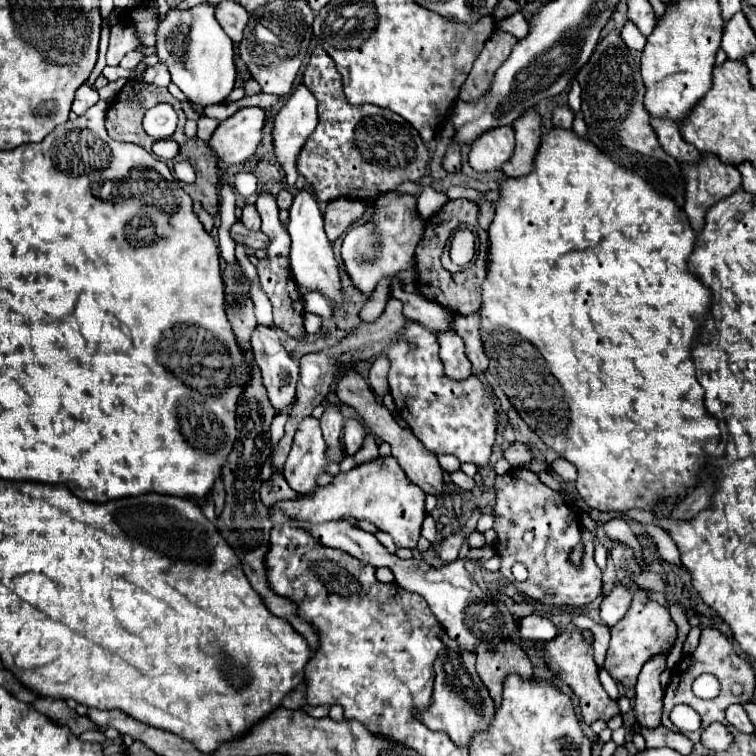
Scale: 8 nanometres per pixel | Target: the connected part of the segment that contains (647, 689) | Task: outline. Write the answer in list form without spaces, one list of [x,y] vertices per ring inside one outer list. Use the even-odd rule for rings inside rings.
[[[658,654],[656,658],[648,660],[638,676],[636,684],[636,720],[644,728],[656,728],[660,724],[662,714],[662,688],[660,688],[660,674],[666,670],[666,654]]]

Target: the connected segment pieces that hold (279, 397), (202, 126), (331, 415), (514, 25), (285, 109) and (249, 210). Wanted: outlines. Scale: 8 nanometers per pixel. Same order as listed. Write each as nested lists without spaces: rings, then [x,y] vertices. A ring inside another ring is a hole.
[[[256,326],[250,338],[254,362],[262,370],[262,380],[268,390],[276,412],[286,408],[294,394],[298,382],[298,364],[284,350],[276,328]]]
[[[201,116],[197,121],[197,138],[208,141],[219,123],[217,119]]]
[[[338,406],[326,408],[322,418],[320,418],[320,424],[322,424],[324,438],[328,442],[328,460],[340,462],[342,456],[344,456],[344,452],[340,450],[340,434],[342,434],[342,428],[344,428],[342,408],[338,408]]]
[[[510,16],[510,18],[506,18],[504,24],[502,24],[502,30],[510,32],[510,34],[516,36],[518,40],[522,40],[522,38],[528,34],[528,30],[526,30],[526,20],[522,20],[522,16]]]
[[[300,84],[296,88],[296,92],[286,100],[286,104],[278,110],[276,120],[274,120],[274,130],[272,130],[274,150],[276,150],[276,156],[278,156],[278,162],[282,164],[284,172],[286,172],[286,181],[290,188],[296,184],[298,178],[296,156],[298,156],[298,152],[304,146],[304,142],[308,140],[308,136],[314,132],[314,128],[318,124],[318,110],[316,110],[316,106],[318,106],[318,102],[316,102],[314,94],[304,84]]]
[[[248,204],[248,206],[242,208],[242,222],[250,230],[258,230],[260,228],[260,216],[258,216],[254,204]]]

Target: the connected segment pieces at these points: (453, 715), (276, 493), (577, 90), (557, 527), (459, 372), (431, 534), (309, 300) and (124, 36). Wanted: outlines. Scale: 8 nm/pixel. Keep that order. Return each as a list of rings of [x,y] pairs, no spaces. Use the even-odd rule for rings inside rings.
[[[444,632],[440,634],[444,640],[444,650],[438,654],[434,662],[436,670],[436,682],[434,682],[434,694],[432,694],[432,704],[418,716],[430,730],[446,732],[454,744],[458,746],[470,746],[472,736],[478,732],[484,732],[490,728],[492,718],[496,714],[496,706],[480,680],[474,662],[476,654],[464,652],[456,642],[452,642]]]
[[[272,474],[260,488],[260,498],[266,506],[274,506],[280,500],[300,500],[304,498],[302,494],[296,494],[294,490],[288,488],[286,480],[282,478],[282,474]]]
[[[573,79],[568,92],[568,105],[574,114],[580,111],[582,89],[576,79]]]
[[[514,468],[504,476],[496,476],[496,506],[494,506],[498,540],[494,542],[496,552],[502,556],[502,576],[510,580],[518,592],[552,606],[568,604],[568,606],[584,606],[590,604],[602,592],[602,572],[594,562],[594,542],[586,542],[584,568],[576,570],[568,562],[570,550],[582,542],[582,526],[578,524],[574,512],[566,506],[564,494],[548,488],[540,482],[540,478],[528,468]],[[524,530],[534,532],[534,542],[524,544]],[[552,552],[552,564],[548,562],[548,554]],[[512,562],[524,562],[528,566],[528,580],[514,580],[510,568]]]
[[[446,330],[444,334],[436,334],[440,344],[440,360],[444,364],[444,370],[454,380],[464,380],[468,374],[472,374],[472,364],[466,356],[464,340],[454,332]]]
[[[426,514],[426,520],[422,524],[422,536],[430,542],[434,542],[436,538],[436,518],[432,514]]]
[[[308,292],[303,297],[304,309],[315,315],[329,318],[332,314],[329,302],[318,292]]]
[[[116,24],[110,30],[110,46],[106,52],[106,64],[108,66],[118,66],[120,60],[124,58],[126,52],[136,50],[140,42],[136,40],[134,28],[130,24]]]

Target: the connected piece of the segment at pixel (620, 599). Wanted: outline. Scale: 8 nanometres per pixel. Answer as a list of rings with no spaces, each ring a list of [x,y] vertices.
[[[614,586],[614,590],[604,596],[602,600],[602,606],[600,606],[600,618],[604,624],[608,626],[614,626],[620,618],[624,618],[624,614],[628,612],[628,606],[632,602],[632,590],[628,586]]]

